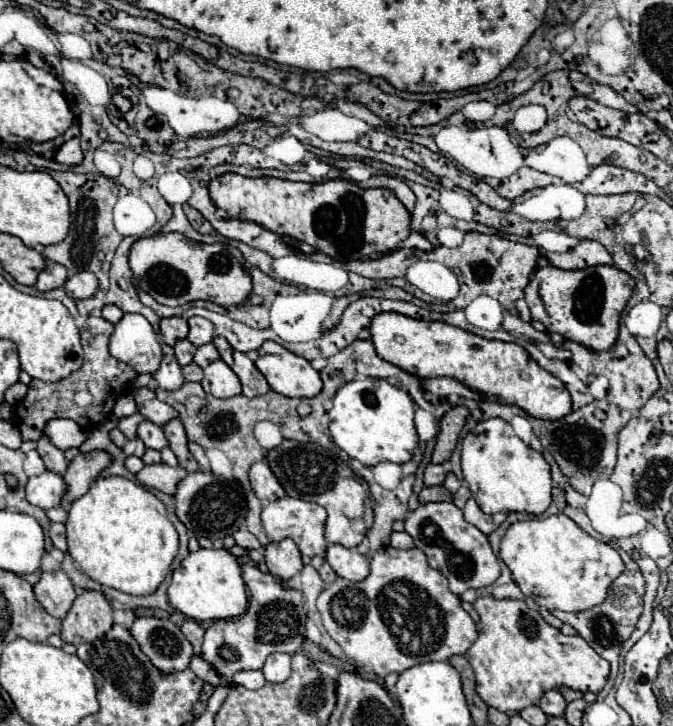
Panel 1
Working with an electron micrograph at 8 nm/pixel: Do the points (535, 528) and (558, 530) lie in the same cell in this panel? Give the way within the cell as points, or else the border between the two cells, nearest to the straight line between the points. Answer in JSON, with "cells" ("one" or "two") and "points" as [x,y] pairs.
{"cells":"one","points":[[547,527]]}

